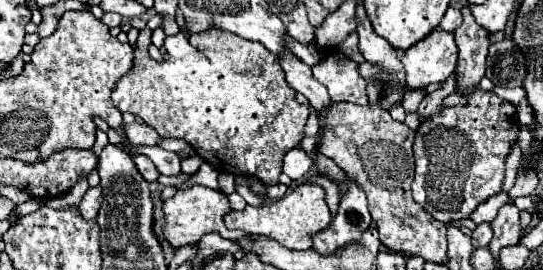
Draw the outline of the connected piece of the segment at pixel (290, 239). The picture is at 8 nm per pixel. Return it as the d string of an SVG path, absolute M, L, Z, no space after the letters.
M307 182L299 184L293 192L289 192L287 196L283 196L277 202L261 204L257 208L247 206L241 212L231 210L225 216L225 226L229 230L239 228L247 234L263 234L263 236L277 240L285 248L293 248L293 250L309 250L313 246L311 236L317 230L325 230L325 226L329 226L329 222L331 222L331 212L325 202L325 190L319 184L307 184Z

